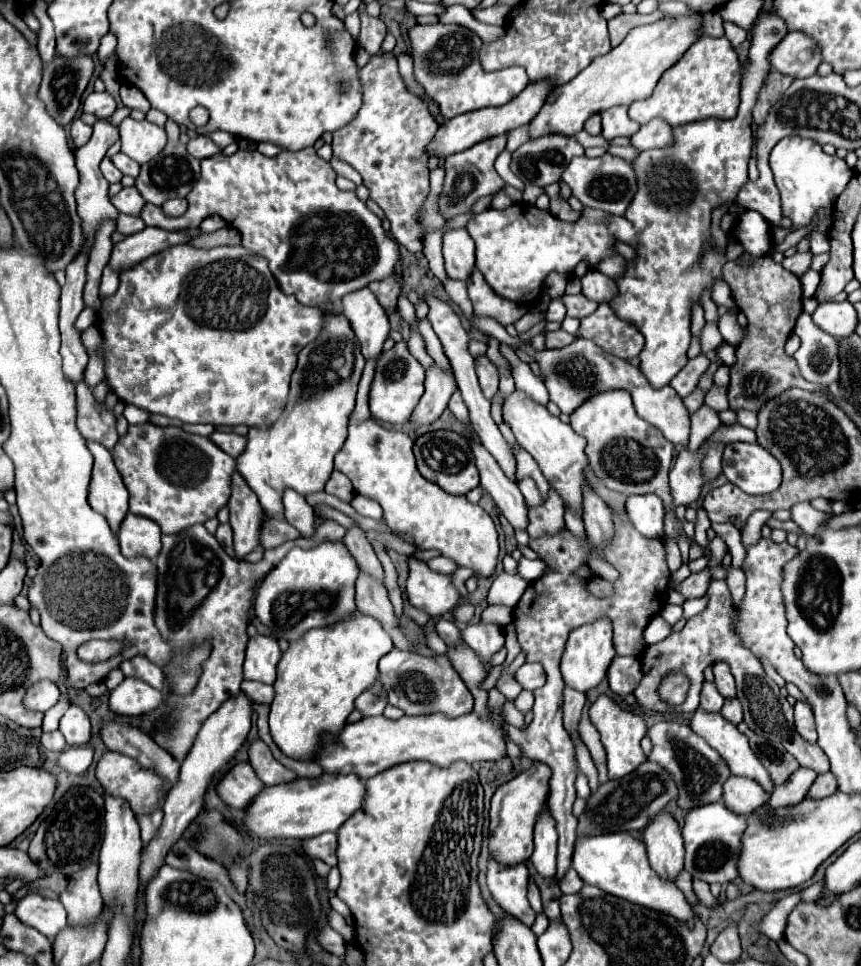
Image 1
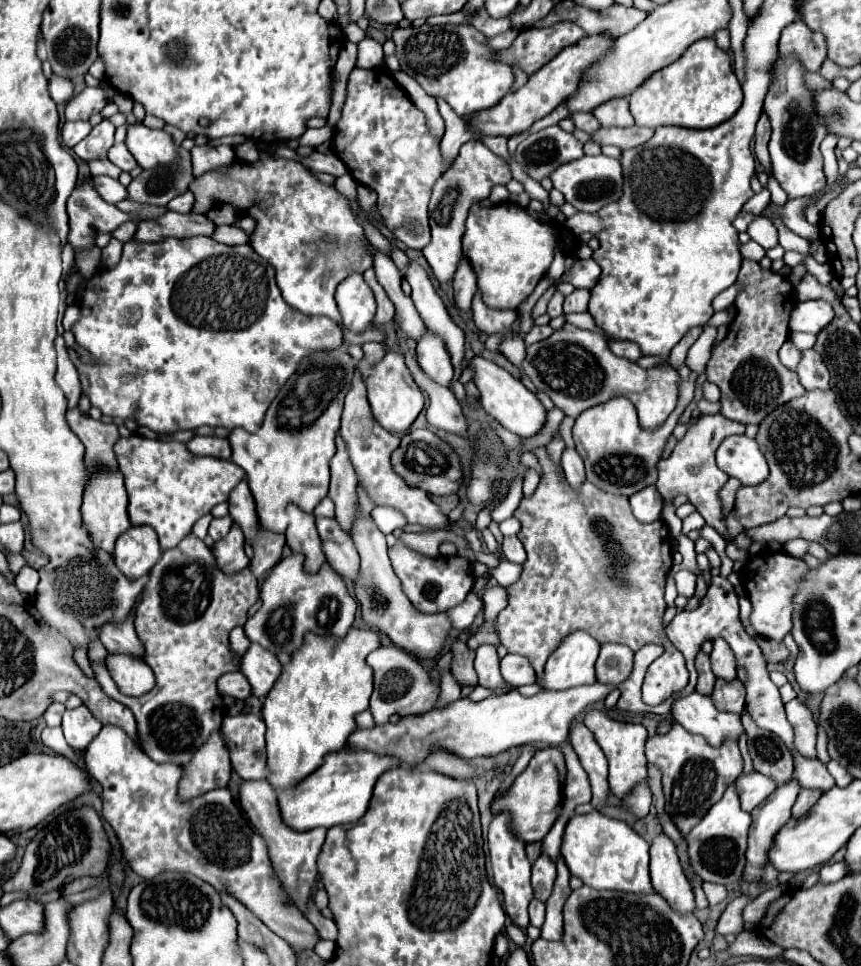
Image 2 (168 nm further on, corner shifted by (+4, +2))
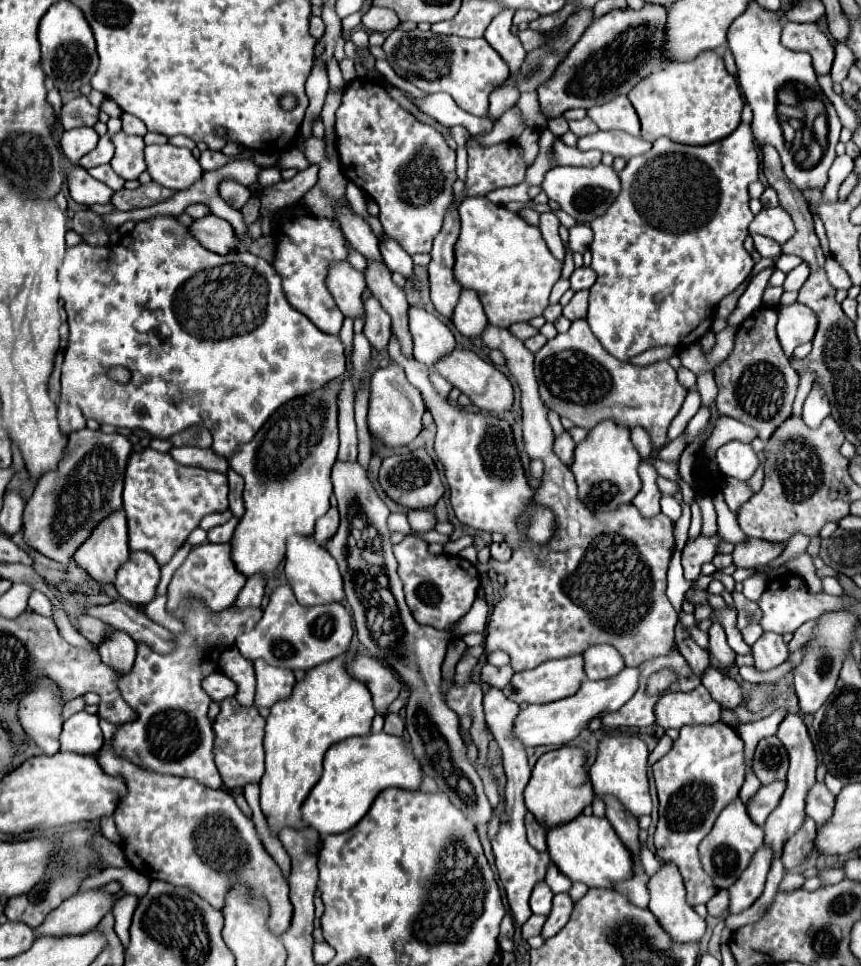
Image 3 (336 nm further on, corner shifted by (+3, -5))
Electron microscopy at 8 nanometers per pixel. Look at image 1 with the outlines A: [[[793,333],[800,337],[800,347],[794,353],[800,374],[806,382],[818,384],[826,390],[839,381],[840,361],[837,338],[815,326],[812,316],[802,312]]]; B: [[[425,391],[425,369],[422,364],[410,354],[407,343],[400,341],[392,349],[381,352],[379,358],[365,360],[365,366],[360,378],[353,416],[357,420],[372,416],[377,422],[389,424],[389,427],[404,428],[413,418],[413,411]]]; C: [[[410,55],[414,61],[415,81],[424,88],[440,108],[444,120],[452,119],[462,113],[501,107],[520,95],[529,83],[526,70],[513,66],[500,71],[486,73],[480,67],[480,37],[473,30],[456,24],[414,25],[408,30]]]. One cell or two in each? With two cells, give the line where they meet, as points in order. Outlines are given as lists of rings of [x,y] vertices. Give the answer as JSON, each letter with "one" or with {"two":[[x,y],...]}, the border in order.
{"A":"one","B":{"two":[[378,358],[368,392],[368,407],[371,415]]},"C":"one"}

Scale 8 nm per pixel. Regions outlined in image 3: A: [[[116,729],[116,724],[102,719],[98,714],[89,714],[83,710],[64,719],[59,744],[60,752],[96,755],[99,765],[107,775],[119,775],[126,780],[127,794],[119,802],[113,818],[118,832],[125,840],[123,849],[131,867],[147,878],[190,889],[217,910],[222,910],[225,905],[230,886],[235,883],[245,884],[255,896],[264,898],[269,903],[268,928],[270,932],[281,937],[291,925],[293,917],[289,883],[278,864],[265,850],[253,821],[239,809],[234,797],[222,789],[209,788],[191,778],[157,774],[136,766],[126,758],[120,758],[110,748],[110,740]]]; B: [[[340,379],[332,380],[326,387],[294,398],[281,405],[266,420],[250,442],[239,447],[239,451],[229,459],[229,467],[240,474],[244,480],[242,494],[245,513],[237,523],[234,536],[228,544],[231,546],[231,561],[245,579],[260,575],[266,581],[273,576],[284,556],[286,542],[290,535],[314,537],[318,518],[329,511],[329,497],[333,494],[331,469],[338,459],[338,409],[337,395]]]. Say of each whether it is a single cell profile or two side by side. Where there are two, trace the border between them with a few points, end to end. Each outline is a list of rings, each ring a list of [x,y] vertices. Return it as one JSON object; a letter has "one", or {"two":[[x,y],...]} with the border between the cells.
{"A":{"two":[[101,718],[99,726],[103,736],[103,743],[97,754]]},"B":"one"}

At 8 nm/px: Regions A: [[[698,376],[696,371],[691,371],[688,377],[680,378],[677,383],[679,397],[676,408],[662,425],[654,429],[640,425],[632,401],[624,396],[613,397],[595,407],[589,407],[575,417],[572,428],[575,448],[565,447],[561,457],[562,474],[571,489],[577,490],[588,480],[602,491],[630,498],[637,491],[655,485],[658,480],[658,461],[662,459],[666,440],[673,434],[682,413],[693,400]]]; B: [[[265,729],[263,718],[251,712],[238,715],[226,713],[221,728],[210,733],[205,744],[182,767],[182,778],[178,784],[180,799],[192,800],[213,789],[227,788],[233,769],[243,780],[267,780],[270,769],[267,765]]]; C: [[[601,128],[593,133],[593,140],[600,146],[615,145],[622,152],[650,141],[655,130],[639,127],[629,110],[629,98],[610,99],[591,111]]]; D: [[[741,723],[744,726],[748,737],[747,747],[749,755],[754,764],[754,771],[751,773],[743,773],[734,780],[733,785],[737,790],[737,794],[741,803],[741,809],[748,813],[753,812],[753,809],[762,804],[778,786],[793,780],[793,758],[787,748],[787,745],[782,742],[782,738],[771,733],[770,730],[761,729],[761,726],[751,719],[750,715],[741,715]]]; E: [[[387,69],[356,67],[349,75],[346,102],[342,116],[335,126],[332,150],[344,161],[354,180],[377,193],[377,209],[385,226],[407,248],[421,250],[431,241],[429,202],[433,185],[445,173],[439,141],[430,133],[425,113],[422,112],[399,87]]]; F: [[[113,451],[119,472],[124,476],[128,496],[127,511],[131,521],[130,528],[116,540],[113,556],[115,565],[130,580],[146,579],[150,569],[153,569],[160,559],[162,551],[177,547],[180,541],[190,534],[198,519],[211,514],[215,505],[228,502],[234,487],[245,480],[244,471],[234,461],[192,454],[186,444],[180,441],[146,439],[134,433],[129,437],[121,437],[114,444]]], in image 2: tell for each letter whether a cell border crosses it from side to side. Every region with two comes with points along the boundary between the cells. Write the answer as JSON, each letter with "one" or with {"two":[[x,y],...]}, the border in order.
{"A":{"two":[[575,448],[583,462],[587,479]]},"B":{"two":[[221,728],[227,748],[233,768]]},"C":{"two":[[635,124],[627,127],[609,126],[601,128]]},"D":{"two":[[754,771],[756,770],[769,776],[778,785]]},"E":"one","F":{"two":[[131,525],[148,524],[157,535],[158,543],[162,550]]}}

